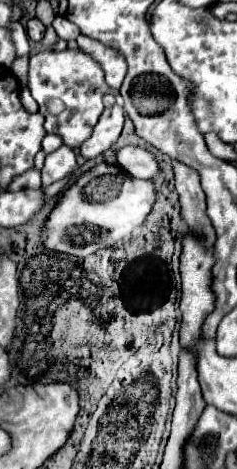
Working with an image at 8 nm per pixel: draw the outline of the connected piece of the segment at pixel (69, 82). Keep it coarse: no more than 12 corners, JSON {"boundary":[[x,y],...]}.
{"boundary":[[80,49],[29,59],[46,133],[78,149],[112,93]]}

